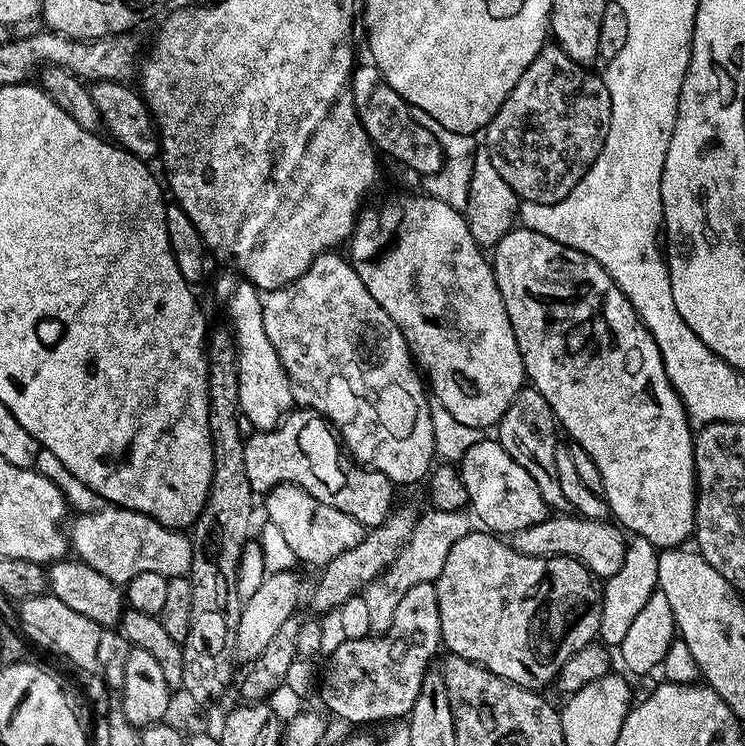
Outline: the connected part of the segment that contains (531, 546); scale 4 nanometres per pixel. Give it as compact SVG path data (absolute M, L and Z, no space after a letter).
M549 514L542 522L511 533L514 550L527 556L569 556L586 566L597 578L607 578L622 570L629 541L625 529L608 520L591 520L575 514Z

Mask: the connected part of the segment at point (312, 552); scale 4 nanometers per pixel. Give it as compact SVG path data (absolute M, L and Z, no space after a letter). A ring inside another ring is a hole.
M280 484L272 488L262 500L262 507L267 523L278 526L282 539L294 550L297 561L303 564L328 564L338 554L346 554L346 550L354 550L358 542L362 542L365 527L358 518L350 518L350 514L342 514L342 510L334 510L334 506L326 506L318 502L306 490L293 484Z

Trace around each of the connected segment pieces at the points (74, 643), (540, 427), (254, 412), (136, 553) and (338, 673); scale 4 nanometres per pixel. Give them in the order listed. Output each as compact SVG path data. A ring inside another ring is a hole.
M45 594L19 601L18 628L29 641L32 639L38 647L65 656L74 667L81 668L84 672L97 671L98 638L102 631L100 625L78 614L78 610L65 606L63 602L58 602L56 596Z
M521 388L514 402L510 402L506 414L502 414L500 423L495 425L494 432L506 454L510 454L510 458L514 458L514 462L518 462L518 466L522 466L522 470L526 470L526 474L534 478L534 486L538 486L538 492L542 494L542 500L546 502L548 509L567 509L566 494L562 494L556 461L558 425L554 410L550 410L550 402L546 402L546 398L542 398L536 388Z
M232 276L217 278L216 296L224 300L224 312L229 320L227 323L232 335L236 337L240 414L250 418L255 431L265 432L279 426L280 421L293 411L292 383L278 358L278 350L274 350L274 346L270 346L270 338L266 338L261 293L249 280Z
M115 506L74 516L66 524L71 551L86 562L86 566L94 566L98 574L106 574L106 578L114 583L123 586L130 582L130 578L147 572L169 578L187 573L192 561L192 541L183 531L162 526L141 512Z
M435 583L419 584L406 590L390 630L357 640L344 639L338 650L327 653L324 674L322 670L318 680L318 696L338 719L360 724L356 726L407 717L414 698L418 698L422 678L441 648Z

